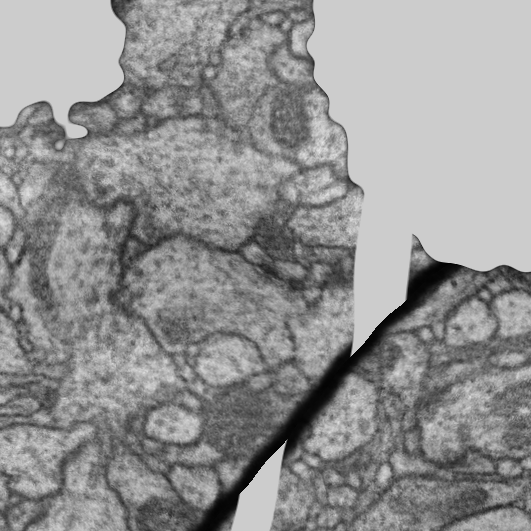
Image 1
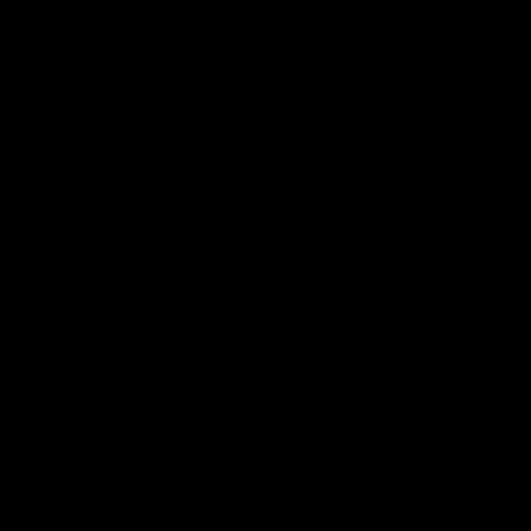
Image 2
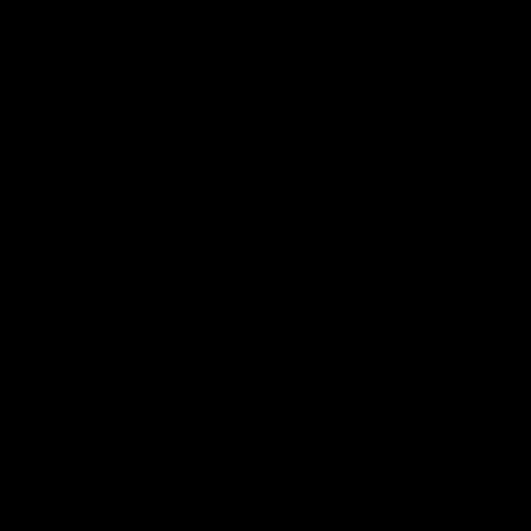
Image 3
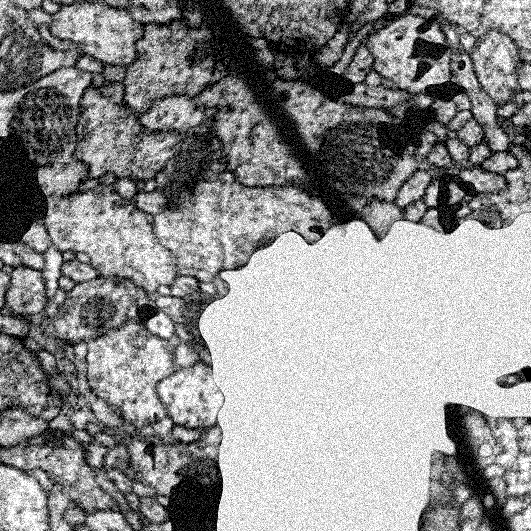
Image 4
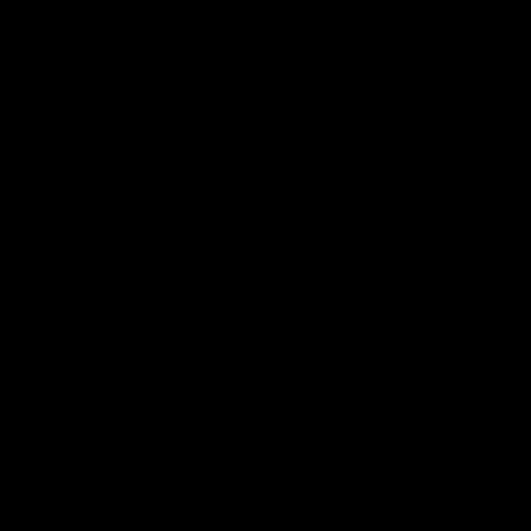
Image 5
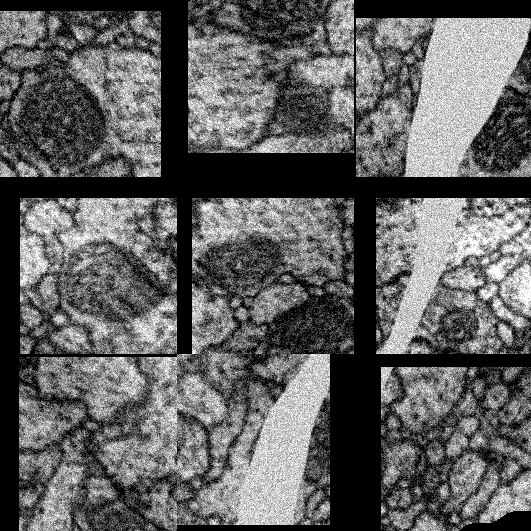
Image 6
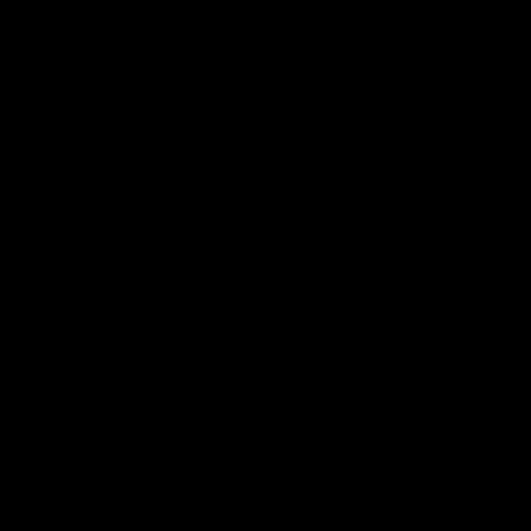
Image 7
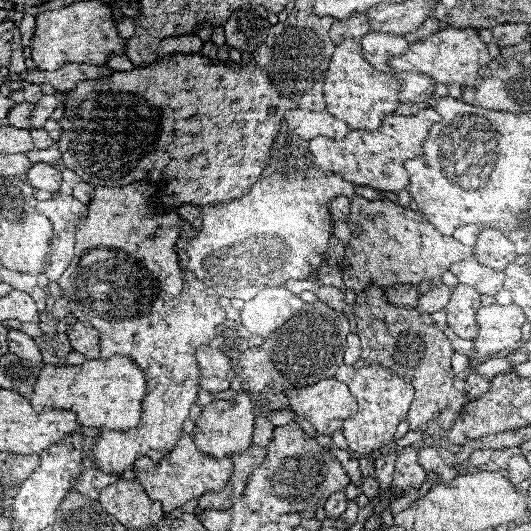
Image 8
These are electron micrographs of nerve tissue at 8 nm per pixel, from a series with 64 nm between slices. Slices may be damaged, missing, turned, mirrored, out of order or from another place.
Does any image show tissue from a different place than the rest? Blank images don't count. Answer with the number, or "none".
none

